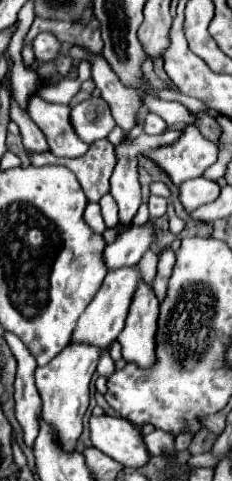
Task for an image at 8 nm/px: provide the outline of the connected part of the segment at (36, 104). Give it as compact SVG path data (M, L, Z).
M33 95L27 107L27 113L37 123L37 127L45 133L53 155L81 157L89 149L89 145L81 141L73 129L69 105L53 105Z

